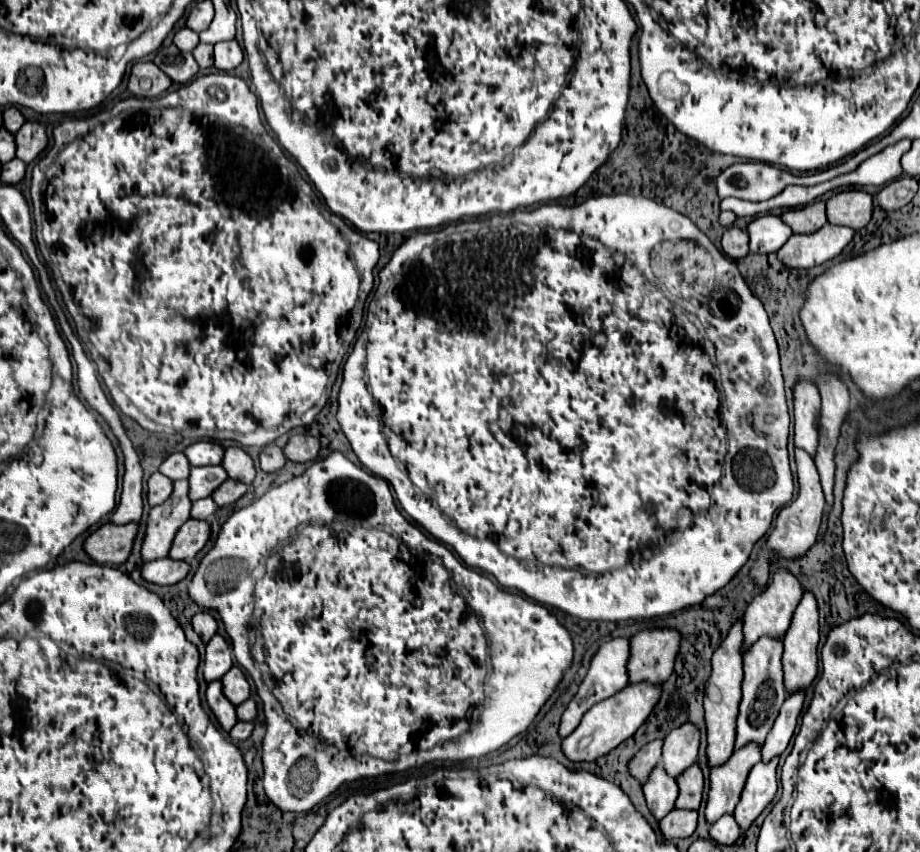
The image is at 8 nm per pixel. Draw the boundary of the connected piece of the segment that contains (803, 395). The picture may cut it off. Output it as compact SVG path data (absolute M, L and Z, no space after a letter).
M799 379L793 387L793 423L795 447L815 455L819 427L819 389L809 379Z

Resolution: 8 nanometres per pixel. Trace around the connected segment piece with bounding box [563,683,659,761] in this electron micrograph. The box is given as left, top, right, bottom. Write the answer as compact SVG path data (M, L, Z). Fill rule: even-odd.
M635 683L635 687L627 685L623 691L615 693L613 697L597 703L583 715L579 727L569 737L563 739L565 755L571 761L593 761L597 757L607 755L613 747L629 739L639 729L639 725L647 721L647 717L651 715L651 707L655 705L655 699L659 699L659 687L651 687L651 683ZM583 737L591 737L591 743L581 749L579 741Z

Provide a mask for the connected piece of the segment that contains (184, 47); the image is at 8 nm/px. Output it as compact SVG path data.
M187 27L179 29L173 37L173 43L181 49L181 51L193 51L199 45L199 35Z

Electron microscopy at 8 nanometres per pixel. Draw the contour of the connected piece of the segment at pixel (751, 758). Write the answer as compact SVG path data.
M747 743L747 747L735 749L731 759L727 759L727 763L711 769L711 789L705 809L707 823L713 823L721 815L735 811L747 773L759 761L761 761L761 745Z

